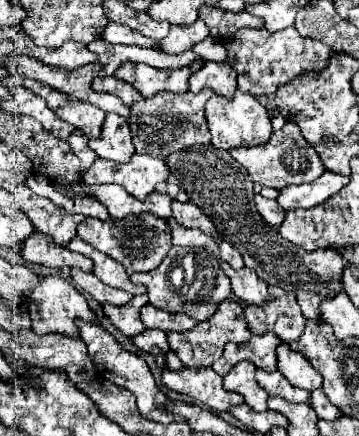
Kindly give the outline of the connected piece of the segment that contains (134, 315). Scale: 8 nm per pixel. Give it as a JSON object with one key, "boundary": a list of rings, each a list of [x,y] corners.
{"boundary":[[[136,295],[130,303],[116,307],[116,305],[104,305],[106,317],[112,321],[112,325],[122,331],[126,337],[134,337],[140,331],[146,331],[144,323],[140,321],[140,309],[148,303],[148,295]]]}

